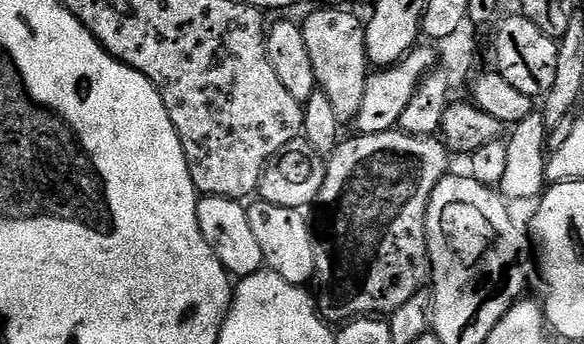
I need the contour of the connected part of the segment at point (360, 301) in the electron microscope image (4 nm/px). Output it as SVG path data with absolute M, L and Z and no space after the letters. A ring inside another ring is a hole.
M392 129L379 134L358 134L347 140L339 141L338 145L329 155L324 176L324 188L320 188L318 201L313 207L312 233L314 236L314 277L313 285L318 285L316 290L316 305L318 313L326 319L327 323L345 324L355 318L367 316L390 316L394 310L415 296L418 290L427 285L430 273L430 253L426 243L426 213L432 192L441 178L447 177L451 169L452 155L446 148L446 143L438 136L423 136L421 134L406 134L403 130Z

